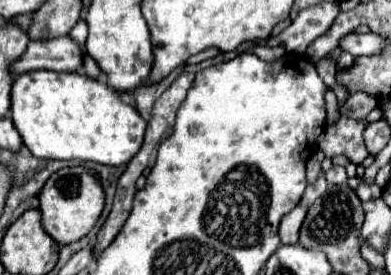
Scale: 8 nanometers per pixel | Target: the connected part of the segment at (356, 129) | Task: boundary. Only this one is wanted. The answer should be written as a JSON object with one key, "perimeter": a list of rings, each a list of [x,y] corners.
{"perimeter":[[[340,117],[336,125],[324,129],[322,137],[318,139],[318,147],[324,149],[326,157],[344,153],[354,165],[360,165],[368,157],[368,151],[362,139],[364,127],[366,123],[360,119]]]}

